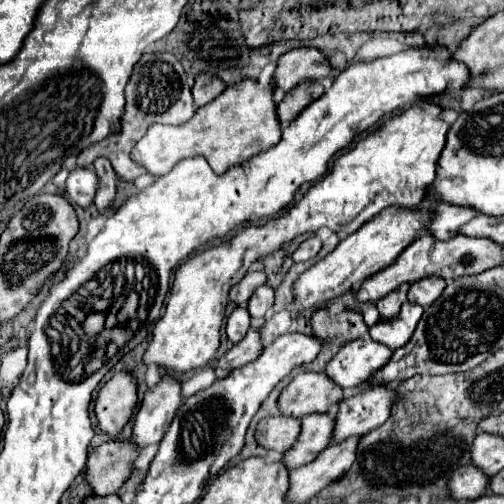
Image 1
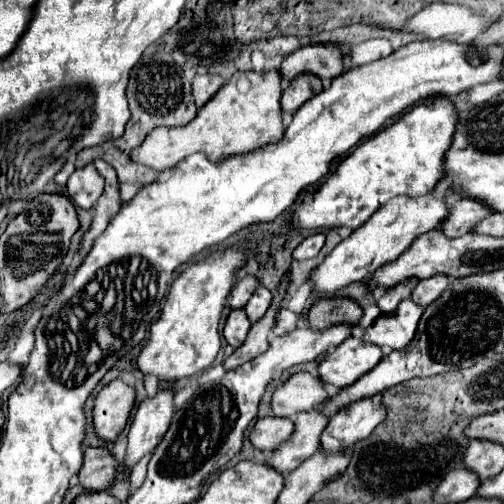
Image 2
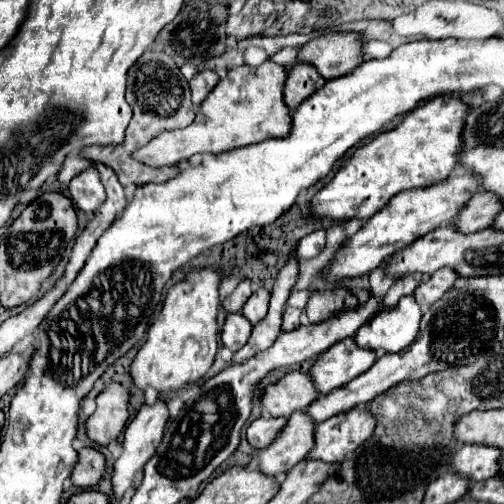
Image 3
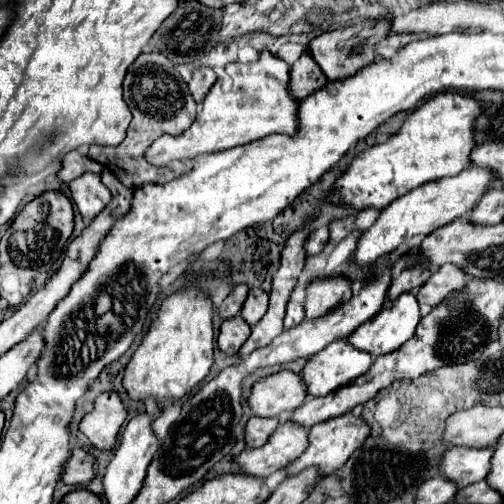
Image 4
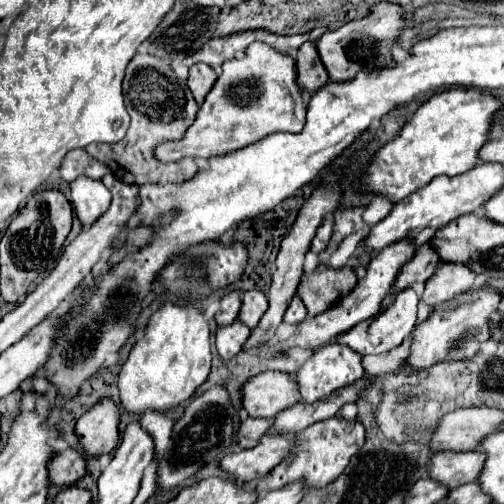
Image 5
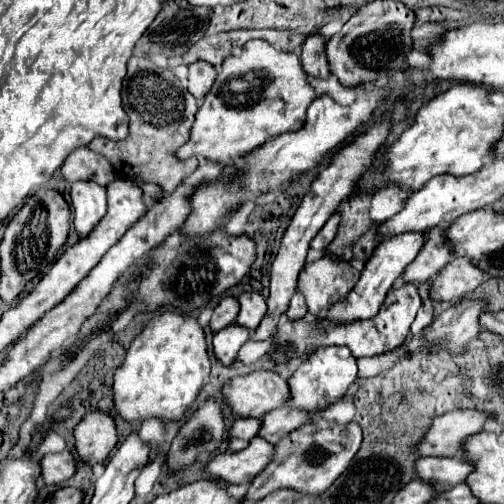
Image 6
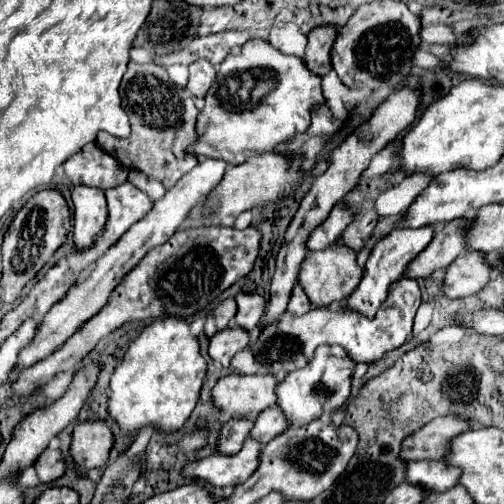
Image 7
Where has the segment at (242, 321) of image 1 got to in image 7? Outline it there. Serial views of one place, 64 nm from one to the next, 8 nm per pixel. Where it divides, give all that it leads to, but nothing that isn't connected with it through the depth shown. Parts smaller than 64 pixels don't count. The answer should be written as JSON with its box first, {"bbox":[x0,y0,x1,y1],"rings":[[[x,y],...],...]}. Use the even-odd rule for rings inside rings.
{"bbox":[208,326,248,368],"rings":[[[240,326],[234,328],[224,328],[220,332],[216,332],[210,338],[210,346],[208,346],[208,354],[212,360],[220,362],[224,368],[230,366],[230,360],[234,358],[234,354],[238,350],[242,350],[248,344],[248,332]]]}

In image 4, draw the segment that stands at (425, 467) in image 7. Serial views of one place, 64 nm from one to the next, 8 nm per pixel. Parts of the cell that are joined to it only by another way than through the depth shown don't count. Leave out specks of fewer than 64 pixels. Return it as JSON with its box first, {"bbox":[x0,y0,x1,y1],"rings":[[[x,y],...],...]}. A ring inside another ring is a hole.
{"bbox":[440,448,492,488],"rings":[[[450,448],[440,462],[440,470],[446,474],[448,480],[456,482],[458,488],[464,488],[468,484],[480,482],[488,476],[490,468],[490,458],[492,458],[492,448]]]}

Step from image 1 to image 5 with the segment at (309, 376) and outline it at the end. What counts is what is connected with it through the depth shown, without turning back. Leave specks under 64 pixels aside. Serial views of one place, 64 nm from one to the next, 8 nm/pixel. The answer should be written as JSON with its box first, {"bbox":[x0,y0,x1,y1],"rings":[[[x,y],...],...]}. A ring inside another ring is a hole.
{"bbox":[242,372,300,418],"rings":[[[262,372],[246,382],[242,388],[244,406],[250,416],[274,418],[276,412],[290,408],[300,402],[300,392],[296,392],[296,380],[288,372]]]}

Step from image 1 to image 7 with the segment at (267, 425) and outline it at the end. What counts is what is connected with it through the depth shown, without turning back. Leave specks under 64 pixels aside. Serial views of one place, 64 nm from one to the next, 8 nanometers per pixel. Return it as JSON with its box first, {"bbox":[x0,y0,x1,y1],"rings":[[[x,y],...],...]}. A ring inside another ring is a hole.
{"bbox":[218,418,252,454],"rings":[[[232,418],[228,420],[222,430],[220,430],[220,444],[218,444],[218,450],[222,454],[236,454],[244,440],[248,438],[248,432],[252,430],[252,420],[246,420],[246,418]]]}

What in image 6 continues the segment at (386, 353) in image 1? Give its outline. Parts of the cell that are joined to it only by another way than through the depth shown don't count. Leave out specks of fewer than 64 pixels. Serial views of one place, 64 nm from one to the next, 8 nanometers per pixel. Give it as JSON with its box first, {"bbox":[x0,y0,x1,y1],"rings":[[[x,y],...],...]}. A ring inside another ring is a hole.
{"bbox":[288,346,358,412],"rings":[[[320,346],[316,352],[310,354],[310,358],[292,374],[288,380],[290,384],[290,400],[288,406],[296,406],[306,412],[322,412],[328,406],[342,400],[348,392],[348,388],[358,378],[358,366],[352,352],[344,346]]]}

